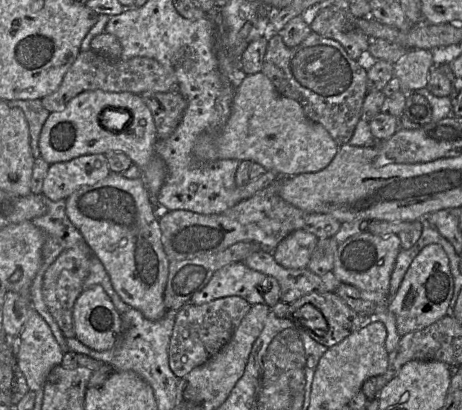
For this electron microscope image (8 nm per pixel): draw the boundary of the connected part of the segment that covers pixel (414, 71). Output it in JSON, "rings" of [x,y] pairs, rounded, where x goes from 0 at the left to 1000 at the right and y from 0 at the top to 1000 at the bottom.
{"rings":[[[920,120],[883,122],[851,161],[851,180],[868,202],[868,224],[898,222],[924,215],[937,137],[933,124]]]}

